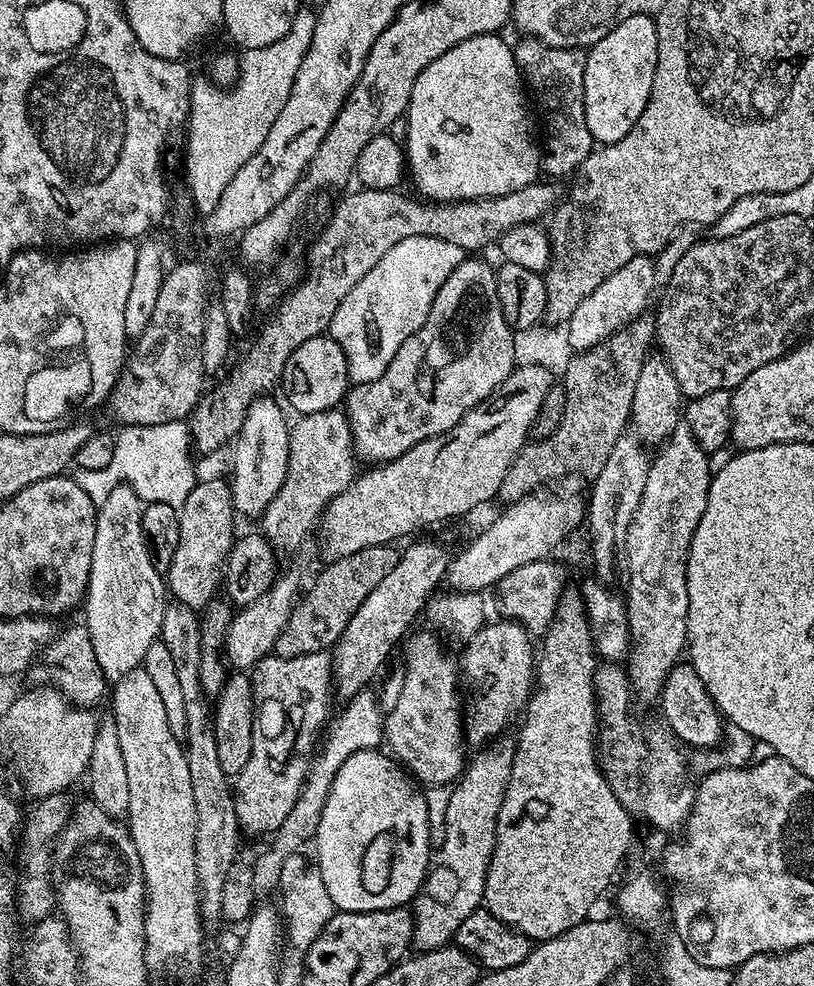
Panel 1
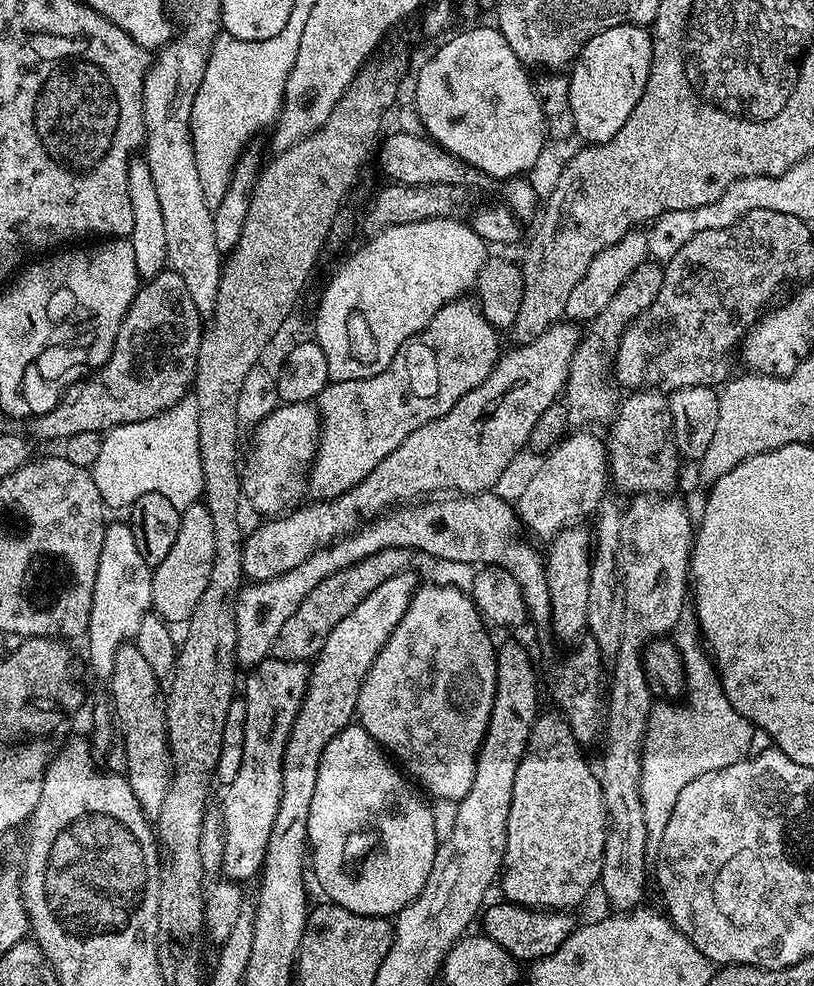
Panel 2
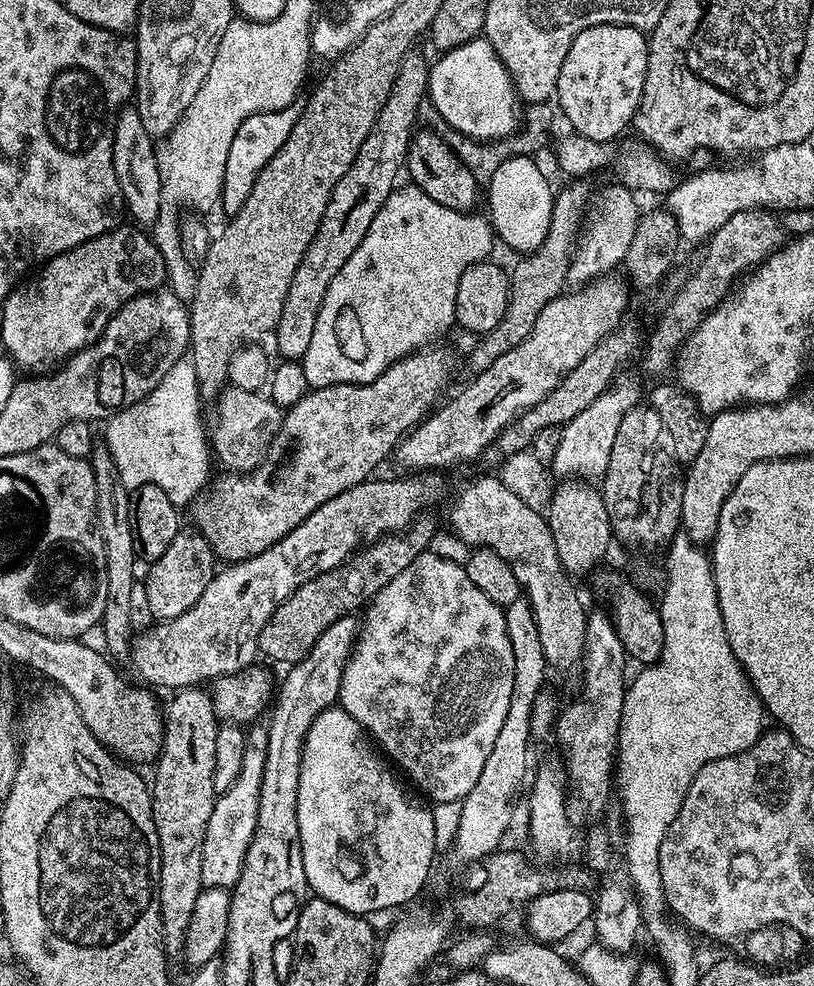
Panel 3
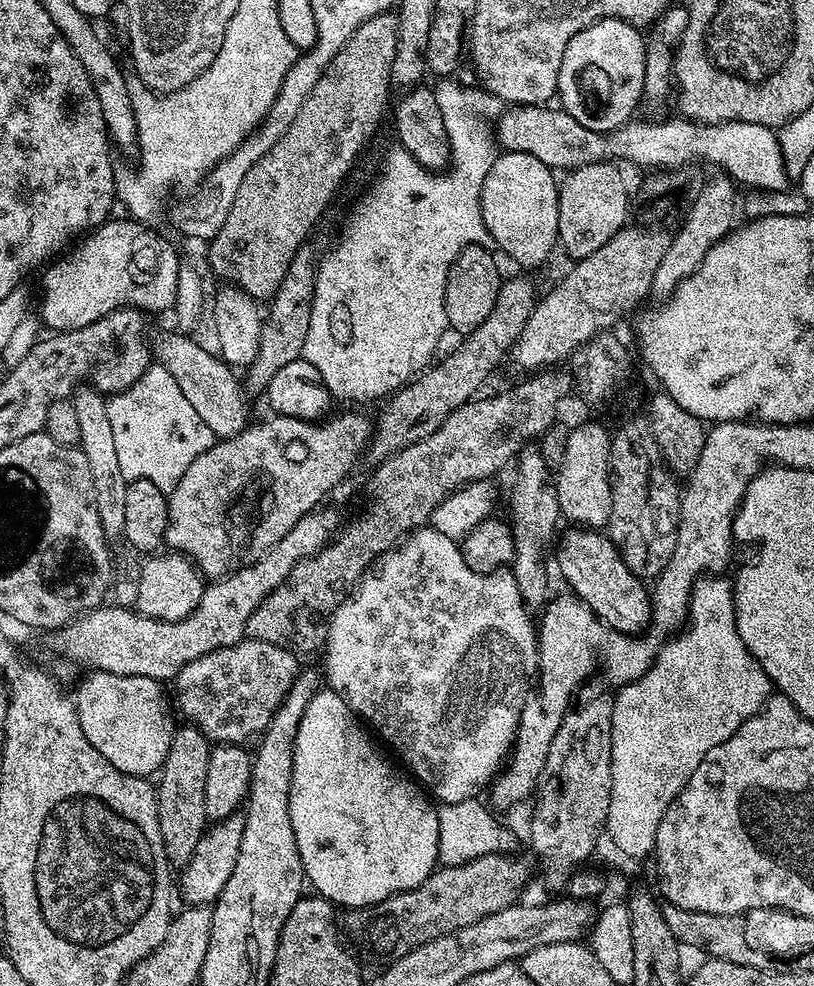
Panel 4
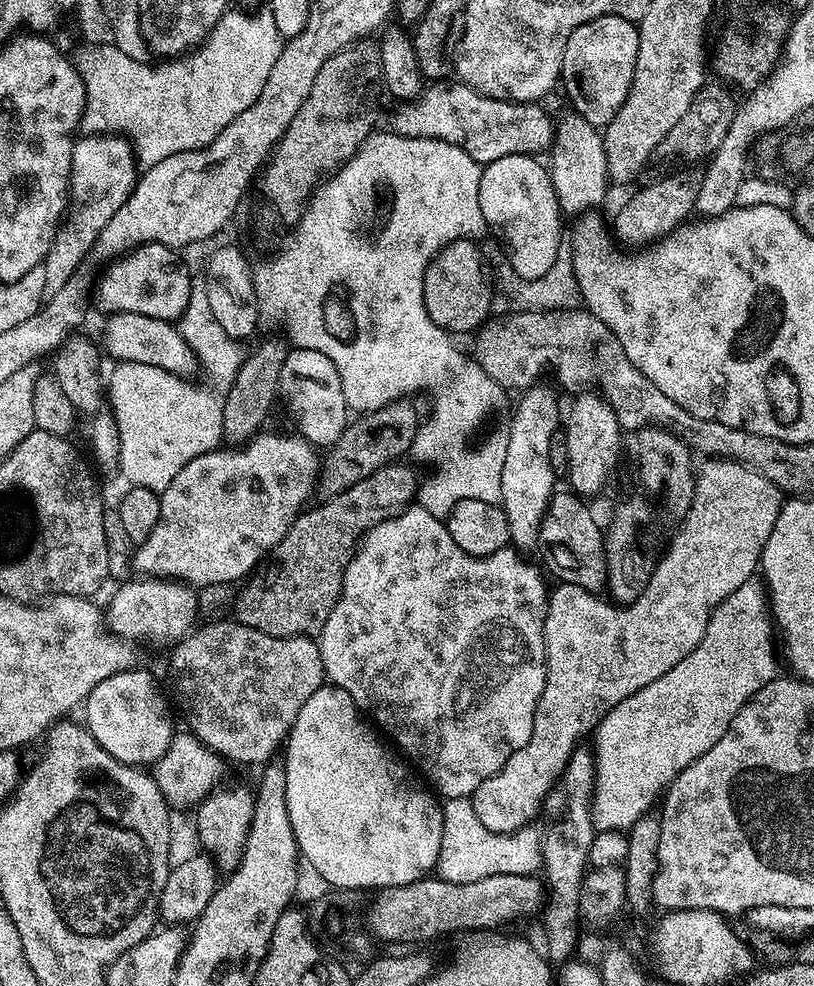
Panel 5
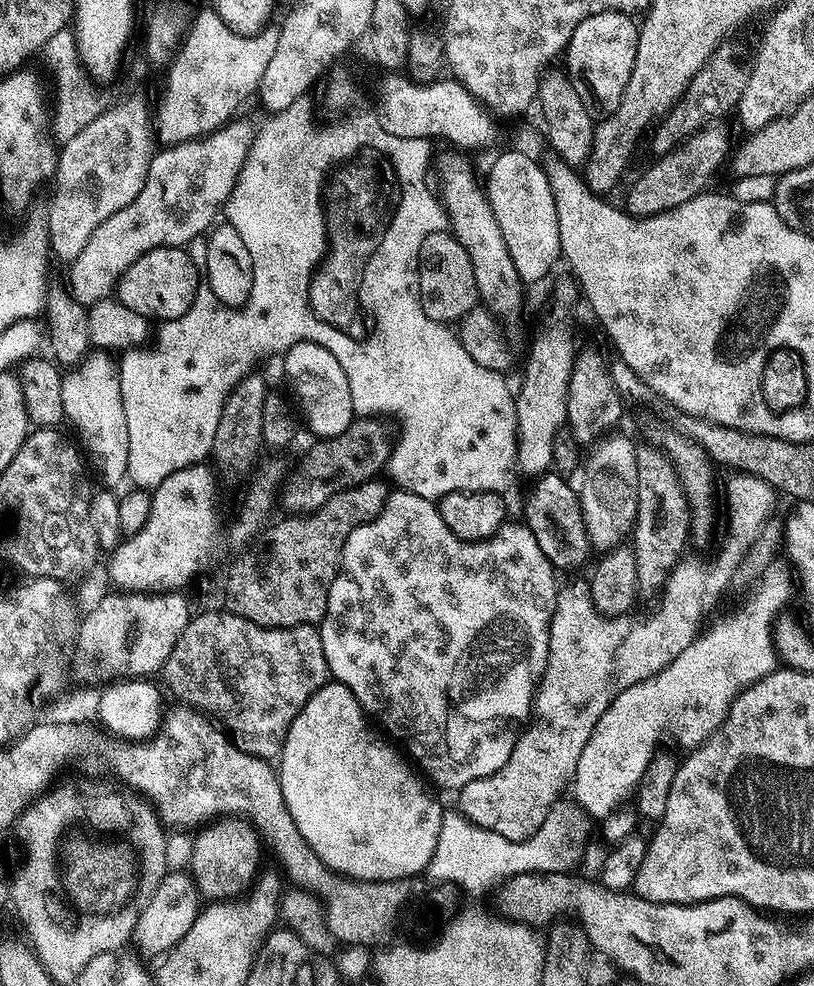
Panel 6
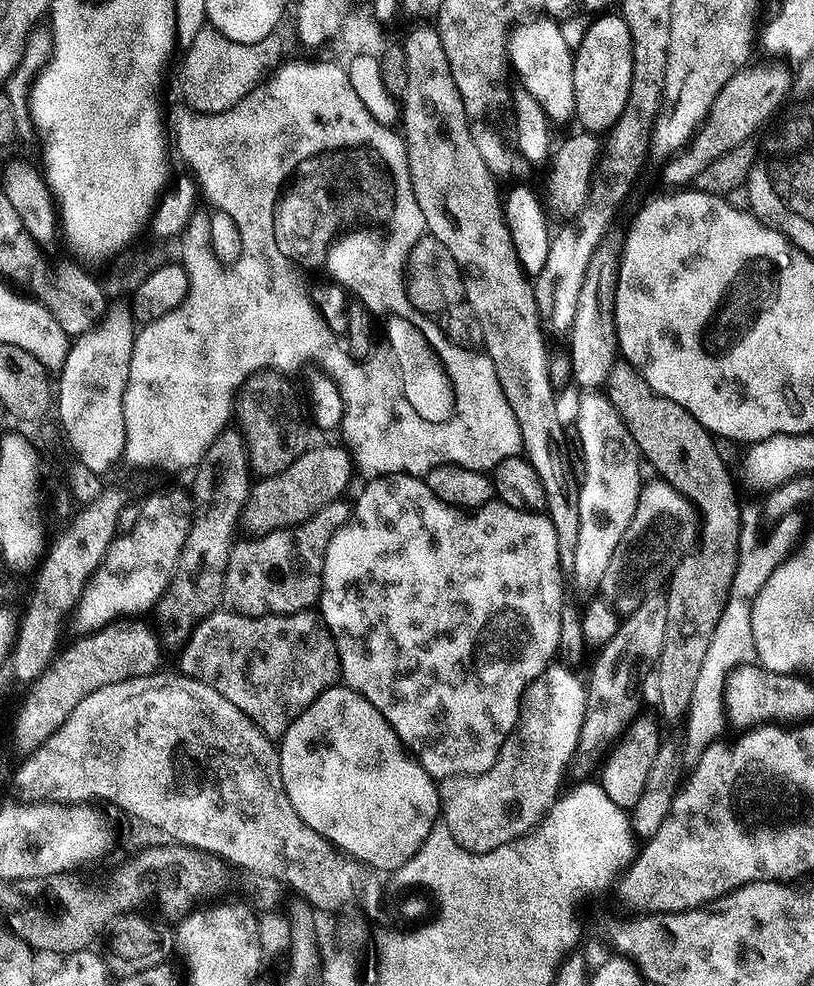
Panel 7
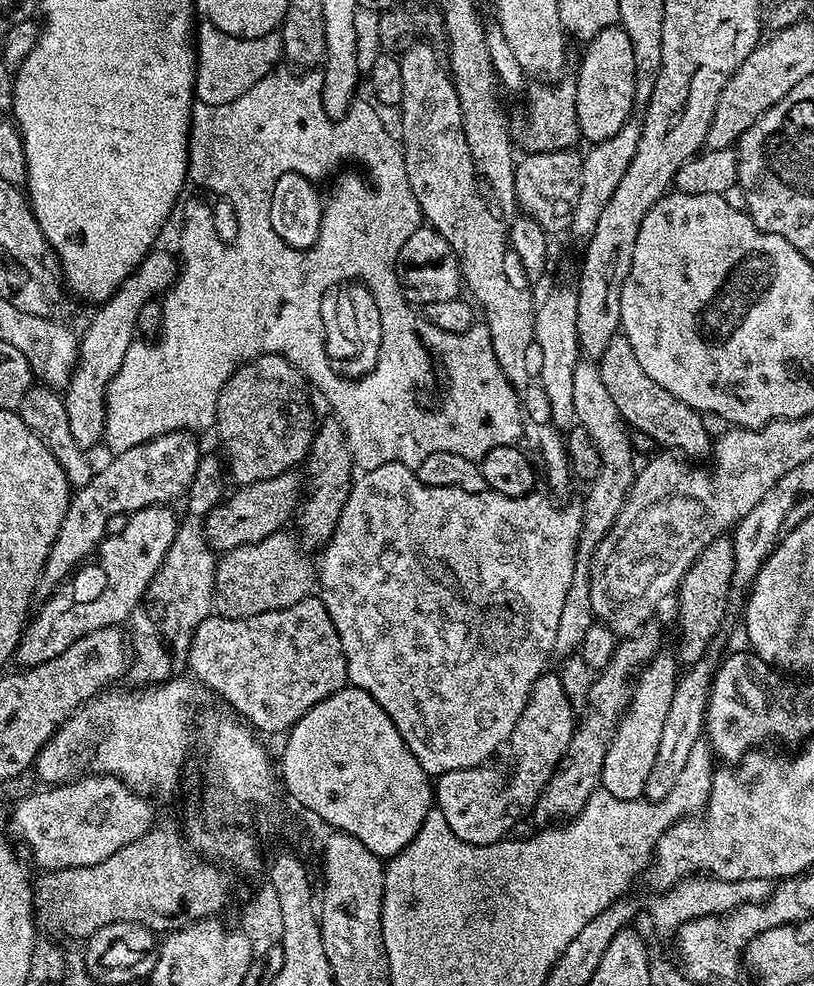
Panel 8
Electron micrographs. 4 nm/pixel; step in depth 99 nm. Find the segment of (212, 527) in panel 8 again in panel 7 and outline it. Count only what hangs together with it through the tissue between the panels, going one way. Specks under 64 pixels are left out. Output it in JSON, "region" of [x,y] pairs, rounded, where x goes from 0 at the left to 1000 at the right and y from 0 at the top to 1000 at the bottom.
{"region":[[[413,450],[375,453],[373,459],[361,465],[351,477],[316,486],[308,492],[297,520],[299,534],[305,534],[306,541],[324,544],[328,540],[359,535],[362,531],[376,529],[391,521],[396,513],[419,506],[432,483],[435,484],[435,462],[426,453],[416,454]]]}

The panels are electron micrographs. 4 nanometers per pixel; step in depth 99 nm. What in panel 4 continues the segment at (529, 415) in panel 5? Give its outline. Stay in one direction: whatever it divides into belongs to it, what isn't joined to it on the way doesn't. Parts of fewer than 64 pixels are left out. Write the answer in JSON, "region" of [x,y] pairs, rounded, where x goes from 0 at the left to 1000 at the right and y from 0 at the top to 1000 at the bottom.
{"region":[[[640,457],[631,471],[631,476],[634,475],[634,488],[629,491],[629,527],[627,526],[627,534],[629,538],[629,549],[634,551],[634,561],[629,567],[627,579],[634,585],[636,598],[641,602],[645,613],[649,614],[650,618],[658,619],[670,612],[671,605],[674,603],[673,588],[668,585],[668,555],[672,554],[673,547],[677,546],[678,539],[683,535],[683,530],[689,530],[690,524],[682,494],[676,490],[676,476],[666,469],[662,457],[649,457]]]}

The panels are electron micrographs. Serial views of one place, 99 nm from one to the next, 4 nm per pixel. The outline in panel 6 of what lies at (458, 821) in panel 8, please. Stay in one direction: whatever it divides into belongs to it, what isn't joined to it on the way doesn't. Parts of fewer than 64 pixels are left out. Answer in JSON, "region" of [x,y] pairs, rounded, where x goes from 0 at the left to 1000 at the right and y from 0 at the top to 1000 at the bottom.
{"region":[[[913,481],[896,482],[894,487],[894,545],[889,548],[889,557],[885,565],[871,576],[860,572],[832,572],[816,592],[810,605],[811,618],[802,625],[792,627],[787,633],[776,633],[770,637],[768,630],[751,625],[740,625],[727,613],[727,604],[722,601],[722,588],[708,588],[687,597],[683,601],[683,619],[678,623],[678,634],[673,640],[673,674],[656,707],[656,725],[649,739],[634,746],[631,761],[627,761],[627,769],[622,769],[622,777],[597,789],[587,789],[570,799],[564,800],[565,816],[563,823],[579,836],[602,842],[607,846],[617,846],[617,850],[628,852],[650,852],[671,834],[671,826],[686,814],[688,807],[701,796],[710,769],[715,769],[715,761],[720,761],[720,753],[725,753],[725,744],[730,744],[730,736],[744,724],[749,712],[764,700],[779,696],[790,690],[806,686],[838,659],[849,657],[855,646],[861,644],[860,632],[865,629],[865,613],[875,617],[885,609],[889,595],[899,588],[899,579],[909,570],[914,559],[928,550],[948,514],[956,506],[955,500],[945,491],[936,489],[930,483]]]}

